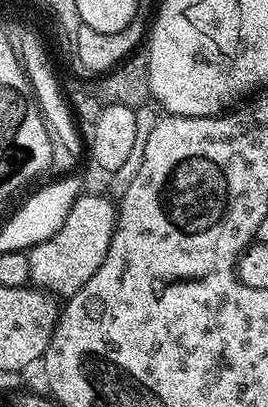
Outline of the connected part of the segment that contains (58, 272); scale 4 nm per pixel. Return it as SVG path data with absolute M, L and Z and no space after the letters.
M79 196L60 230L29 250L30 284L55 298L77 294L80 286L100 270L100 262L104 262L104 254L108 254L117 221L118 210L114 200L110 201L106 196Z

